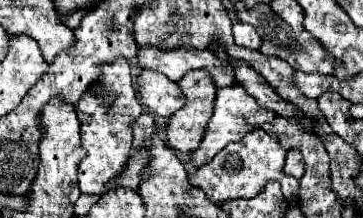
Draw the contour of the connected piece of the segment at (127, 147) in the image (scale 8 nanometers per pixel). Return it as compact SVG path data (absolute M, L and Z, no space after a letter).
M115 60L113 64L105 64L99 82L109 90L109 94L99 92L93 96L91 92L85 92L75 104L77 118L81 118L81 146L87 150L87 158L79 164L79 188L81 192L95 196L105 194L107 182L121 176L121 172L125 170L133 146L133 134L129 124L137 120L143 112L137 100L137 92L133 88L129 62Z

